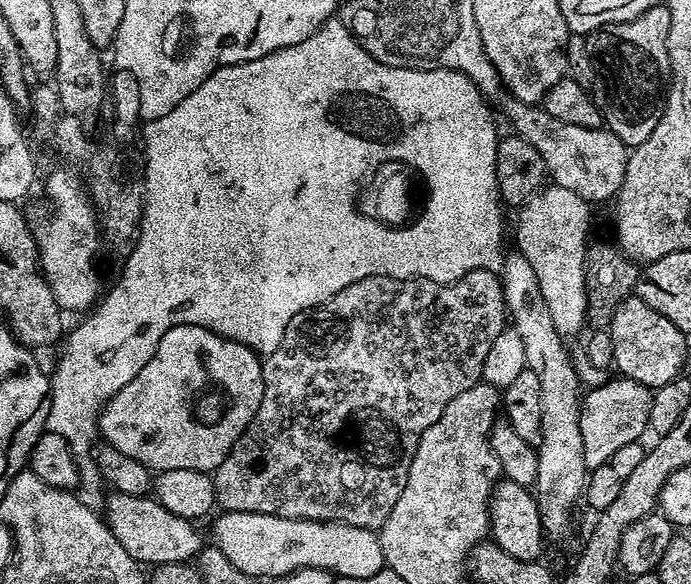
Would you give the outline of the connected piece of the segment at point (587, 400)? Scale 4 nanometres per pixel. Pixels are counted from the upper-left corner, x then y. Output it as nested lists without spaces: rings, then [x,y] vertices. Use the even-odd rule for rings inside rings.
[[[609,379],[604,385],[589,388],[583,393],[580,402],[580,429],[582,430],[582,450],[584,451],[584,467],[591,470],[611,461],[614,450],[626,446],[626,442],[634,442],[649,431],[650,406],[653,389],[645,384],[620,382]]]

